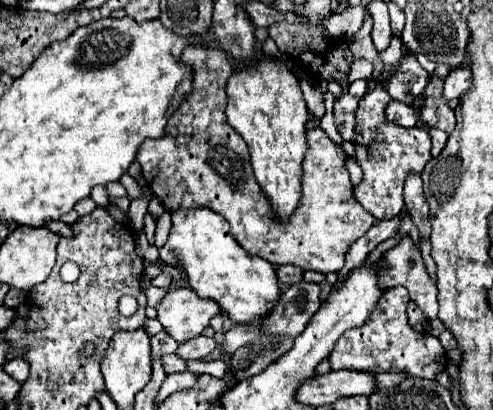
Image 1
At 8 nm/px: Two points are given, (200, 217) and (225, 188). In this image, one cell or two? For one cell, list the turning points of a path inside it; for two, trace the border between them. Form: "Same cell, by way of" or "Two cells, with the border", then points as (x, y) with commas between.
Two cells, with the border (172, 213), (180, 209), (188, 210), (189, 208), (205, 207), (220, 214), (229, 222), (233, 238), (249, 254), (257, 255), (267, 260), (267, 262)

